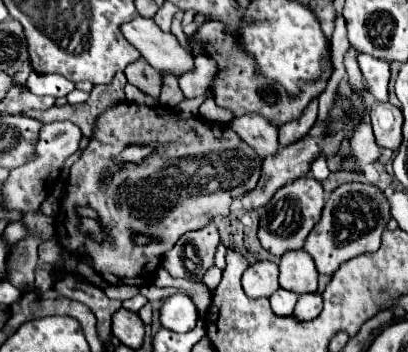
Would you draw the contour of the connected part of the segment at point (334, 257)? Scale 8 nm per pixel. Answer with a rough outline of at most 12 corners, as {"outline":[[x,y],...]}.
{"outline":[[369,183],[329,193],[303,249],[319,273],[377,251],[391,219]]}

